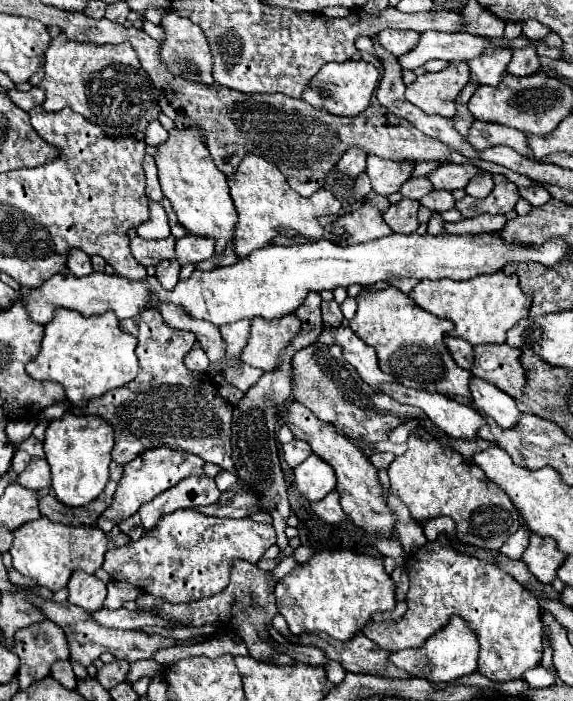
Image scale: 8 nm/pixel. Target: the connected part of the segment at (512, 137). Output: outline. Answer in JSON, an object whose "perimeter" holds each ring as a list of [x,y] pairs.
{"perimeter":[[[474,120],[470,130],[468,130],[468,142],[476,150],[484,150],[484,148],[498,146],[498,144],[500,146],[510,146],[512,150],[518,150],[518,154],[530,158],[530,146],[528,146],[526,134],[522,134],[522,132],[510,128],[510,126]]]}

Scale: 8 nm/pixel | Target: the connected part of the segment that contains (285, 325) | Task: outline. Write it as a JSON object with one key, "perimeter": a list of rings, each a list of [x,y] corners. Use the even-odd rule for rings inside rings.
{"perimeter":[[[294,314],[272,322],[254,318],[250,322],[250,336],[246,340],[246,346],[240,352],[240,360],[248,366],[272,372],[274,368],[278,368],[280,350],[284,350],[298,332],[300,322]]]}

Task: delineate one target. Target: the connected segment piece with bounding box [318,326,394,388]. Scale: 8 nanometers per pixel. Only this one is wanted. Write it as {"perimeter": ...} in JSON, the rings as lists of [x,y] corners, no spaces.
{"perimeter":[[[338,326],[338,328],[322,328],[322,334],[318,336],[318,342],[330,346],[330,344],[338,344],[344,352],[344,358],[356,368],[356,372],[360,374],[360,378],[370,384],[372,388],[378,388],[378,384],[384,382],[394,382],[394,378],[390,374],[384,374],[378,368],[378,358],[372,346],[364,344],[350,328]]]}

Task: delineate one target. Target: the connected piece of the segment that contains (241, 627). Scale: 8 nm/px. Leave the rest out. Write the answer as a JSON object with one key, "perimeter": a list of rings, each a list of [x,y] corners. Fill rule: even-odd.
{"perimeter":[[[244,560],[234,562],[230,584],[220,594],[214,594],[214,596],[198,600],[198,602],[190,602],[190,604],[166,602],[158,608],[148,608],[148,610],[154,610],[156,614],[168,616],[168,618],[180,622],[182,626],[204,626],[204,624],[218,624],[218,622],[234,622],[234,628],[242,636],[252,658],[268,662],[268,656],[276,654],[276,650],[270,646],[270,642],[266,642],[266,640],[270,640],[268,626],[272,624],[272,618],[278,614],[276,602],[274,602],[274,584],[268,580],[268,574],[264,570],[260,570],[256,564],[250,564]]]}

